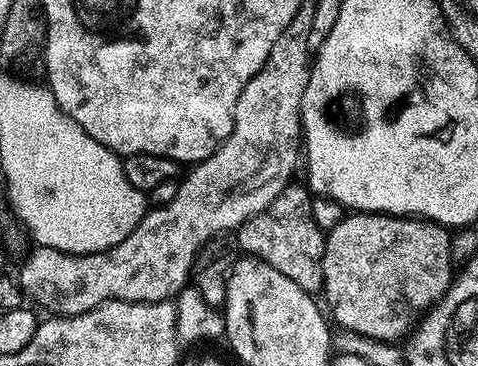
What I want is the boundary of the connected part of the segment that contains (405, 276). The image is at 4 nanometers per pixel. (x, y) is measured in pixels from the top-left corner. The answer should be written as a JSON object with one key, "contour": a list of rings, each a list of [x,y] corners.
{"contour":[[[355,211],[344,216],[337,227],[326,230],[323,242],[321,293],[327,296],[326,308],[330,320],[371,341],[395,341],[399,336],[402,338],[416,324],[420,315],[439,301],[451,286],[451,238],[452,234],[437,222],[410,215]]]}

